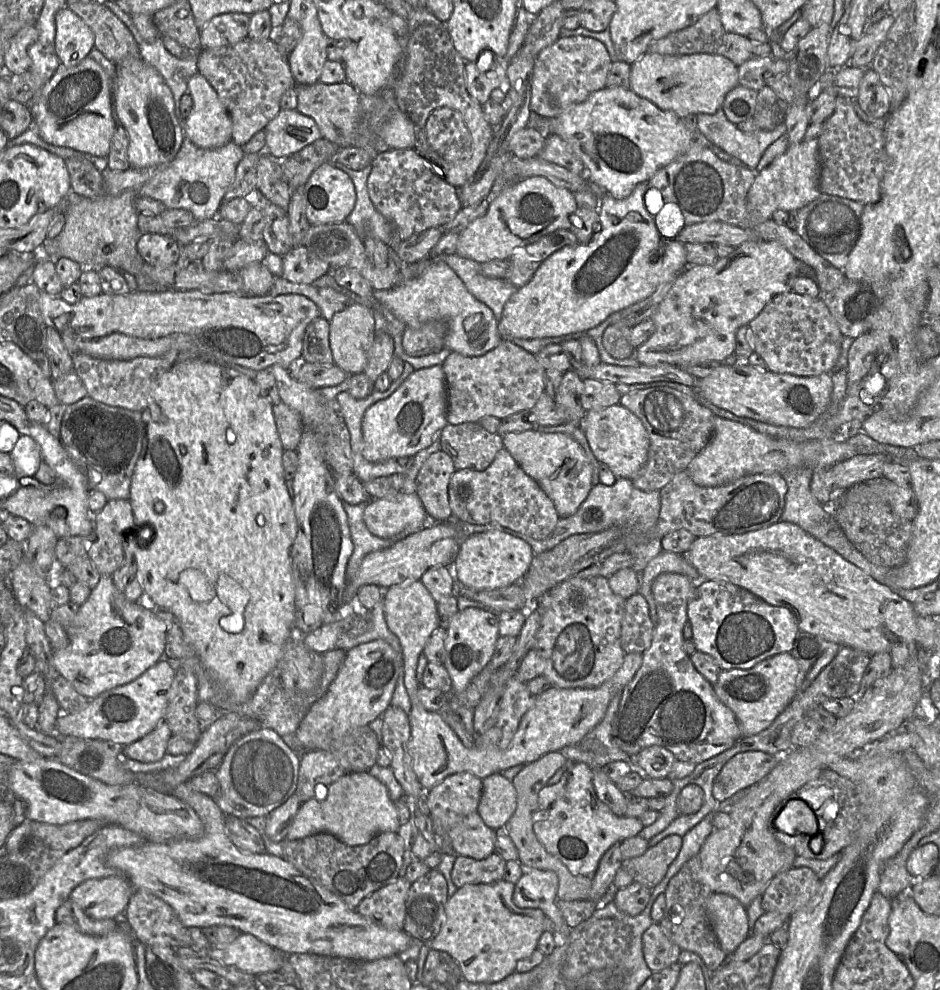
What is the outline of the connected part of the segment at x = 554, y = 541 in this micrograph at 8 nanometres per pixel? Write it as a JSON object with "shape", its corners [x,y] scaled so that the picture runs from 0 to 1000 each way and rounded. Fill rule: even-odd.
{"shape":[[[656,483],[650,491],[640,488],[631,491],[615,515],[607,521],[595,523],[589,536],[581,544],[570,545],[545,534],[534,533],[536,533],[536,537],[561,547],[568,560],[584,557],[610,540],[637,538],[651,531],[666,533],[663,534],[663,541],[653,547],[665,549],[666,555],[662,559],[668,559],[672,562],[674,567],[672,575],[682,582],[689,569],[704,558],[703,544],[689,542],[700,526],[702,511],[700,496],[683,496],[674,492],[670,485]]]}

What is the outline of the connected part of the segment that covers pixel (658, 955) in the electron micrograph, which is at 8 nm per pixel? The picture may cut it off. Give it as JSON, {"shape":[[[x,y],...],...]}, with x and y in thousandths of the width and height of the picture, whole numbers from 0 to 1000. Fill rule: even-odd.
{"shape":[[[698,931],[684,942],[683,956],[686,972],[695,982],[720,973],[724,963],[724,959],[706,943]]]}

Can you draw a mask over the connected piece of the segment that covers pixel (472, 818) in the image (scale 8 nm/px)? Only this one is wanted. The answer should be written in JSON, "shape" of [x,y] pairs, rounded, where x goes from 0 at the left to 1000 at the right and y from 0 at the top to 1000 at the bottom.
{"shape":[[[507,820],[498,823],[478,844],[485,864],[512,869],[527,861],[527,838],[517,834]]]}

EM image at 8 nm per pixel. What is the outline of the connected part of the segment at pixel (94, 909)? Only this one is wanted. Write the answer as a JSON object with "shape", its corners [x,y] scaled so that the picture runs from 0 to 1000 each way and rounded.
{"shape":[[[126,882],[87,891],[79,897],[74,907],[97,928],[126,929],[143,900],[138,890]]]}

